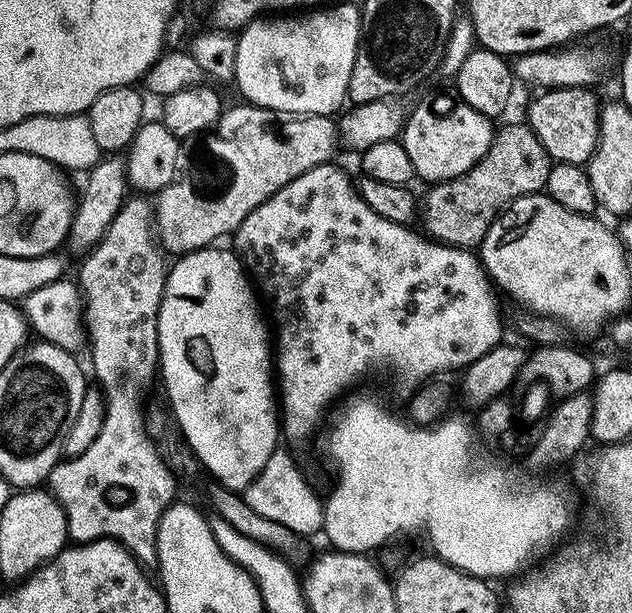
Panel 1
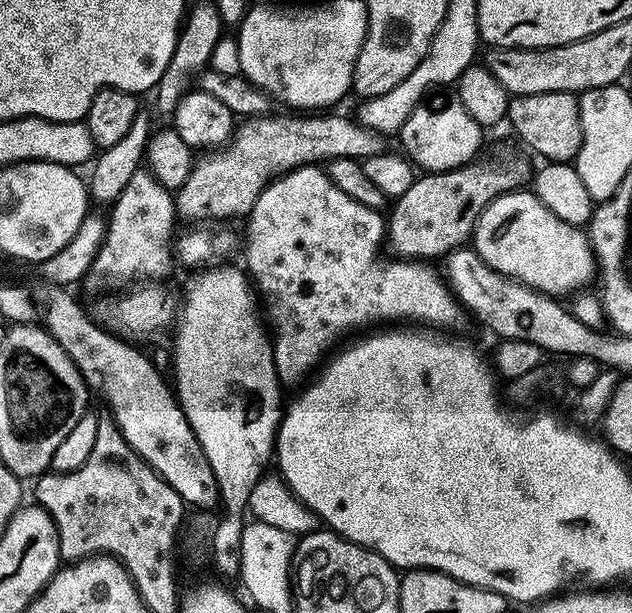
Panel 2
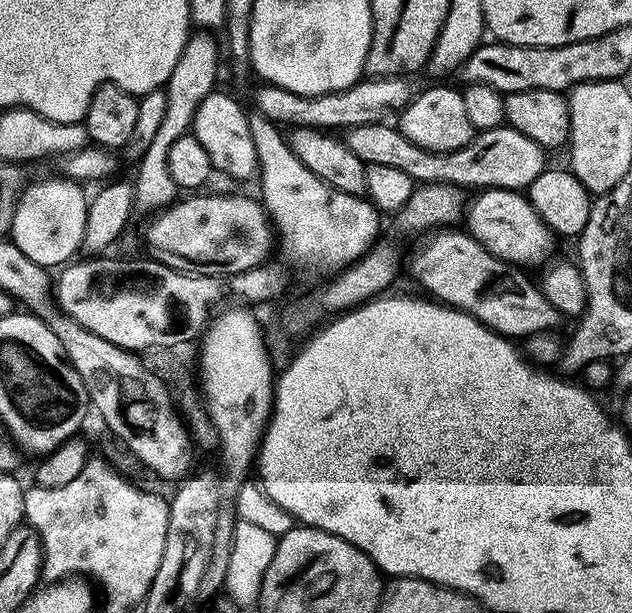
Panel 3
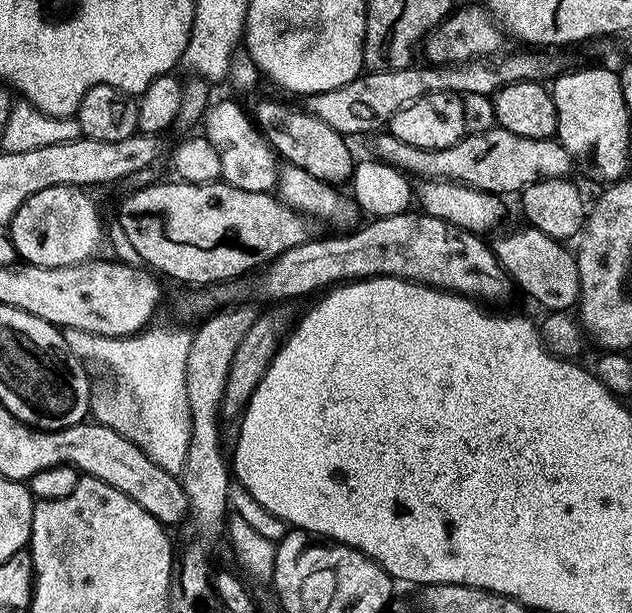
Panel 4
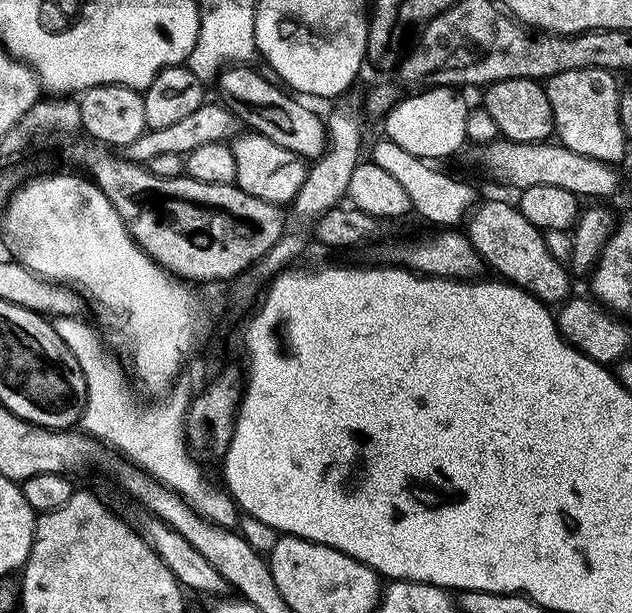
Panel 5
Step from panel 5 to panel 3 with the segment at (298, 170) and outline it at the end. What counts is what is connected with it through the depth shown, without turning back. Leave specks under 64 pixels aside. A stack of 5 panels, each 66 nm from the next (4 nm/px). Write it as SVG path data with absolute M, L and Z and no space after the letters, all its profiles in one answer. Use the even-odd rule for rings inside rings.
M221 90L212 93L197 106L196 114L192 119L191 135L204 147L210 158L213 169L224 176L233 176L236 180L248 180L257 175L258 165L254 138L250 138L248 112L240 109L239 104Z

